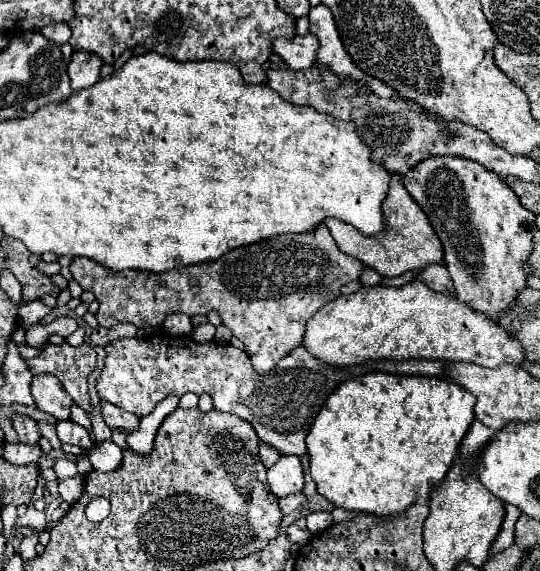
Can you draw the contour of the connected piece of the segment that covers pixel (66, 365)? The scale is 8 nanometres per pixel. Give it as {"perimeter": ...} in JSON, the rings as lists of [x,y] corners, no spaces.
{"perimeter":[[[48,343],[38,357],[28,359],[28,367],[34,375],[40,373],[52,373],[60,379],[68,395],[78,403],[84,411],[90,411],[90,397],[86,387],[86,377],[96,367],[96,353],[88,343],[82,343],[80,347],[72,347],[68,343],[64,345],[52,345]]]}

